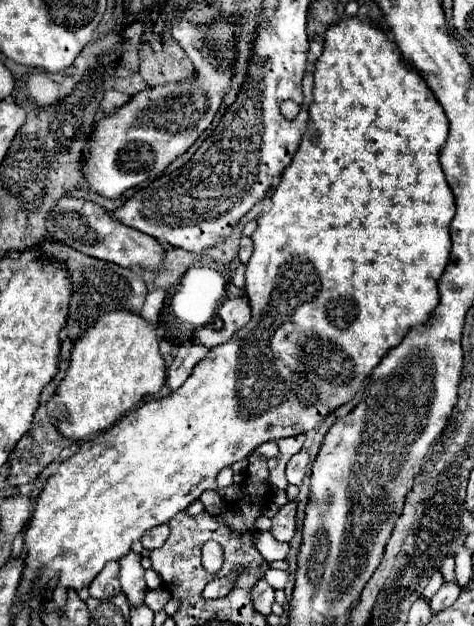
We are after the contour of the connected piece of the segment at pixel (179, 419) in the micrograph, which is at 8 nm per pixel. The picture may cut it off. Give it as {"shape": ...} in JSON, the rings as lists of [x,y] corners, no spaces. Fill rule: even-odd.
{"shape":[[[345,16],[339,20],[329,32],[325,32],[325,48],[321,58],[315,64],[315,100],[309,106],[309,122],[305,136],[285,172],[279,178],[277,188],[273,190],[271,196],[271,208],[257,218],[257,230],[253,232],[253,256],[247,262],[245,270],[245,294],[251,306],[251,322],[245,324],[235,332],[235,336],[217,346],[211,348],[211,352],[199,360],[191,372],[191,376],[185,380],[185,384],[175,390],[175,394],[169,394],[159,400],[147,400],[143,406],[133,410],[129,416],[125,416],[117,426],[113,426],[109,432],[95,436],[91,440],[85,440],[75,456],[65,460],[57,472],[47,480],[41,496],[37,498],[37,506],[31,516],[31,528],[27,528],[25,534],[25,574],[19,586],[19,594],[29,592],[29,584],[35,574],[41,574],[39,584],[35,588],[33,602],[41,604],[41,592],[45,584],[59,572],[59,582],[53,592],[53,600],[45,602],[47,610],[61,610],[65,604],[65,594],[67,588],[81,590],[93,582],[93,578],[103,570],[105,562],[109,560],[119,560],[131,550],[131,544],[135,540],[141,540],[141,536],[151,530],[157,524],[169,522],[177,512],[185,510],[189,504],[199,500],[199,496],[207,490],[213,488],[217,490],[215,476],[219,474],[221,468],[231,466],[233,462],[239,462],[247,458],[259,444],[269,442],[269,440],[279,440],[285,436],[297,436],[303,434],[311,428],[317,426],[327,414],[331,414],[335,408],[347,404],[353,400],[357,394],[361,382],[371,374],[371,370],[381,362],[381,358],[397,346],[403,336],[413,328],[415,324],[423,324],[429,314],[435,310],[439,304],[439,292],[437,292],[437,280],[441,278],[447,262],[449,262],[449,252],[451,252],[451,238],[449,238],[449,222],[453,220],[455,214],[455,202],[451,188],[443,176],[441,164],[439,164],[439,148],[447,140],[447,116],[437,102],[435,94],[427,86],[427,82],[421,78],[421,74],[401,58],[399,48],[395,42],[391,42],[385,32],[379,28],[373,28],[369,20],[361,20],[355,16]],[[307,340],[323,340],[329,344],[305,344]],[[329,346],[345,352],[341,356],[347,358],[337,358],[337,354],[329,354]]]}

